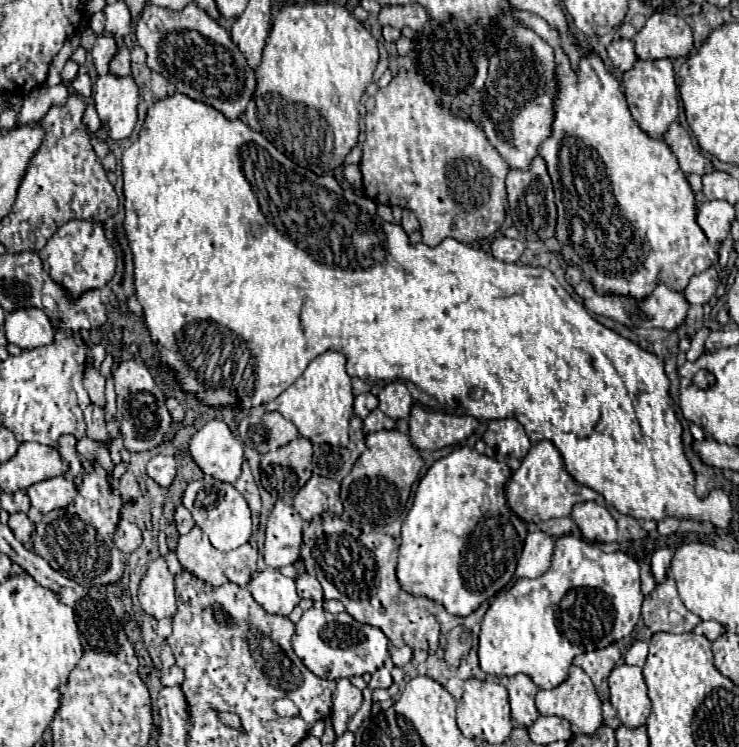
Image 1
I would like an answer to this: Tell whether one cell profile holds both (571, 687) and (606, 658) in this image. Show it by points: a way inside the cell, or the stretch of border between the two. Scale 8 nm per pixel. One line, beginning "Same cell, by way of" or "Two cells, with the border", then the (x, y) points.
Two cells, with the border (573, 665), (579, 666), (586, 672), (594, 683), (598, 698), (603, 702)

